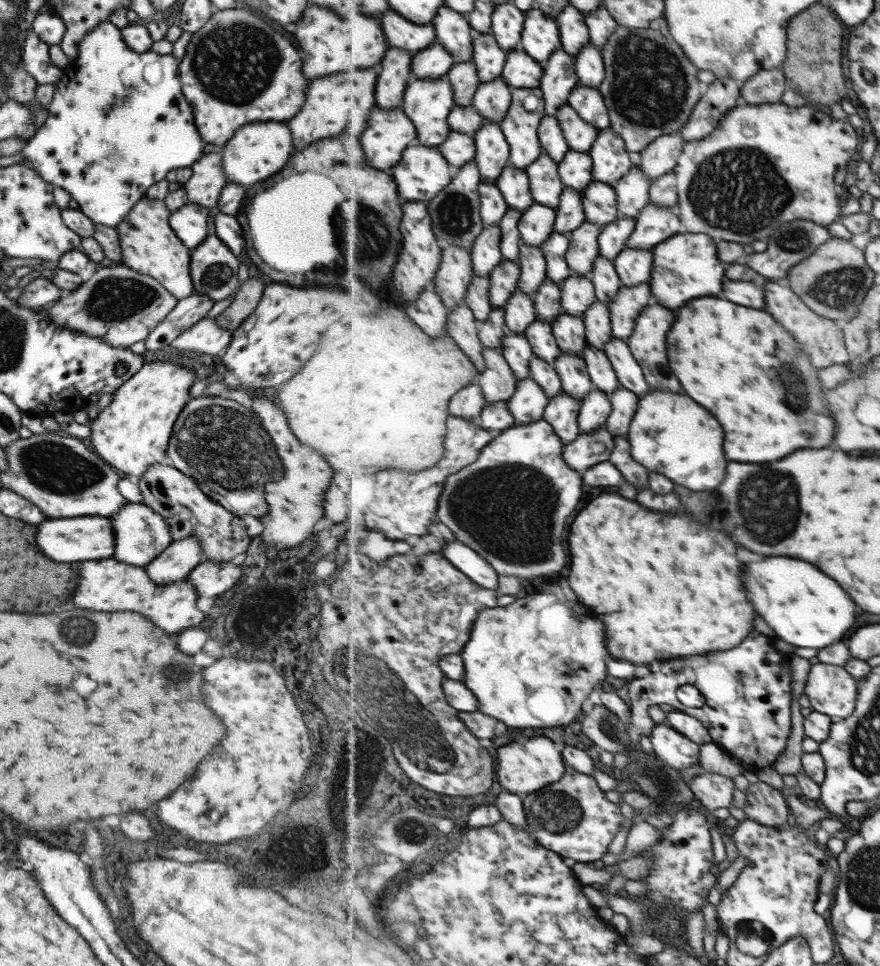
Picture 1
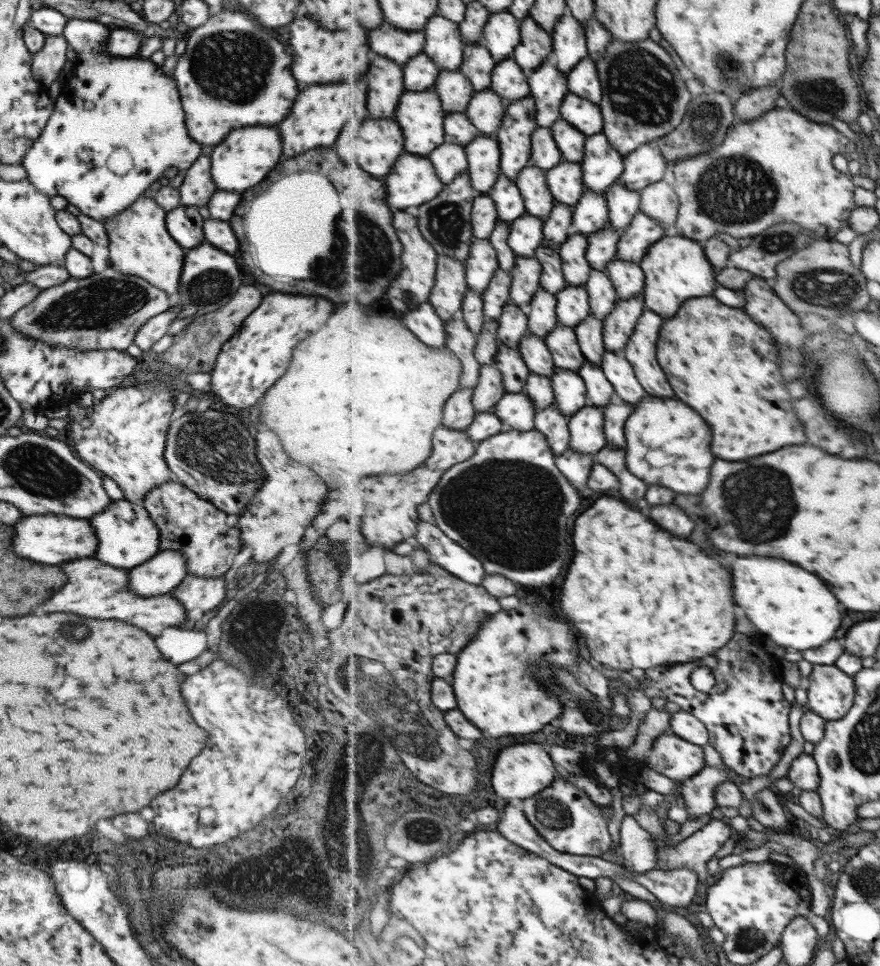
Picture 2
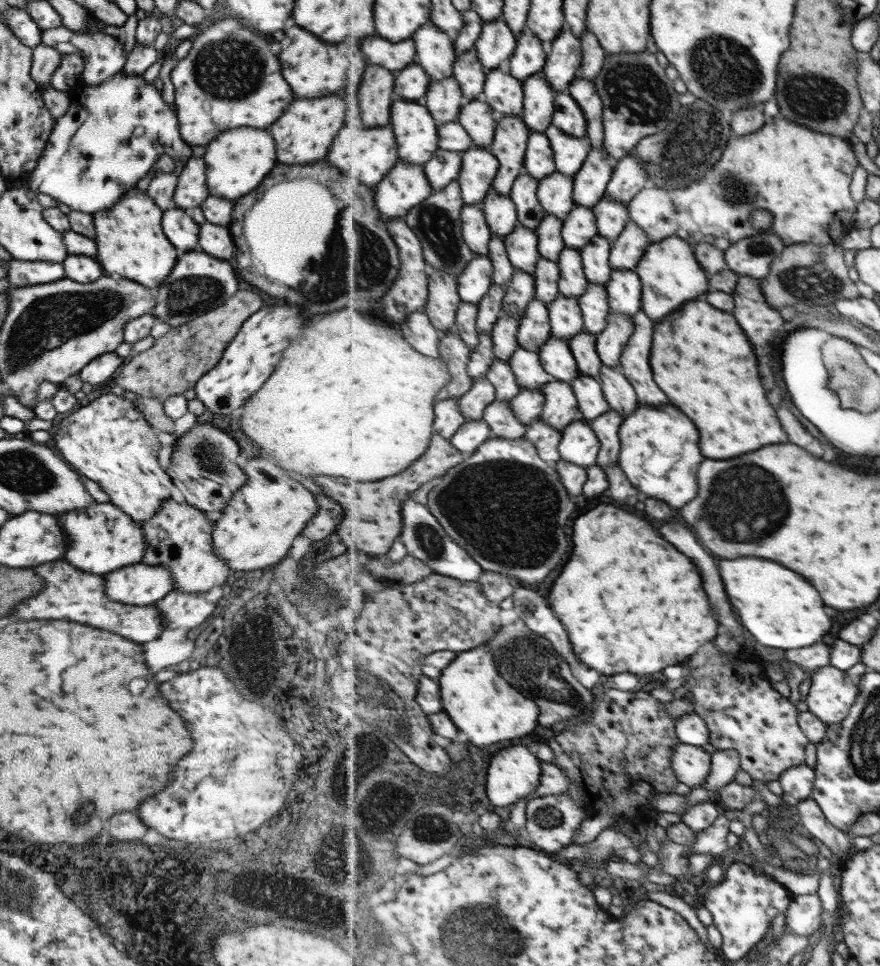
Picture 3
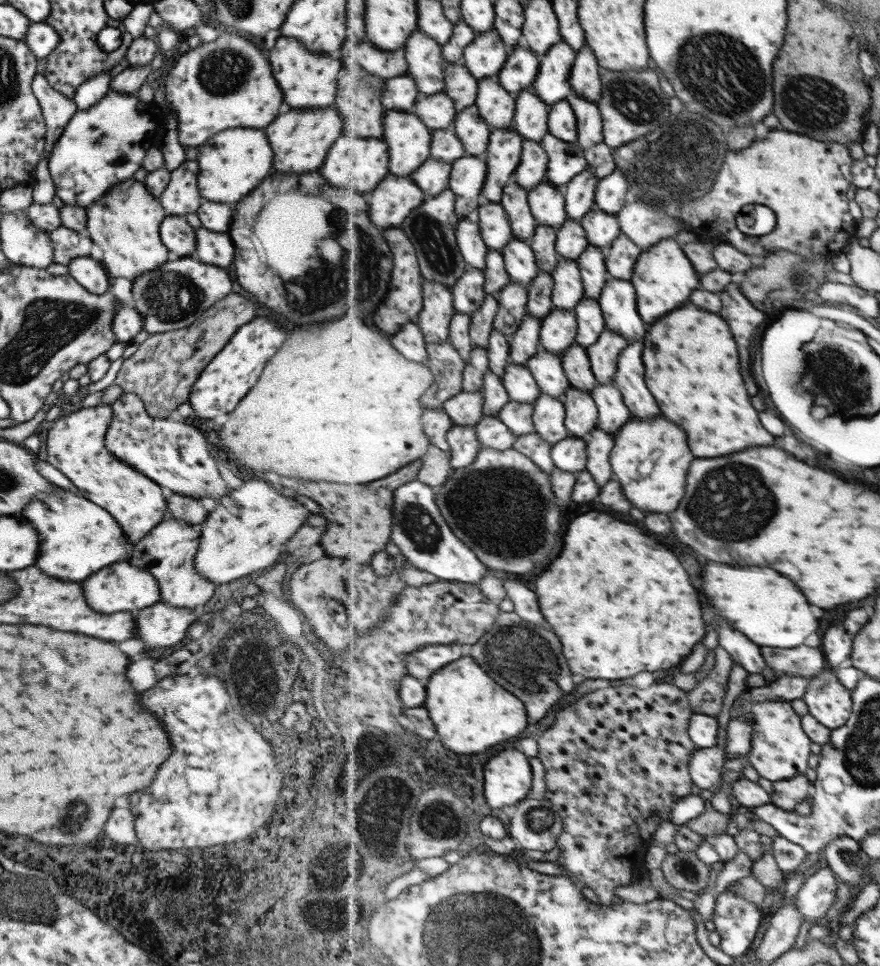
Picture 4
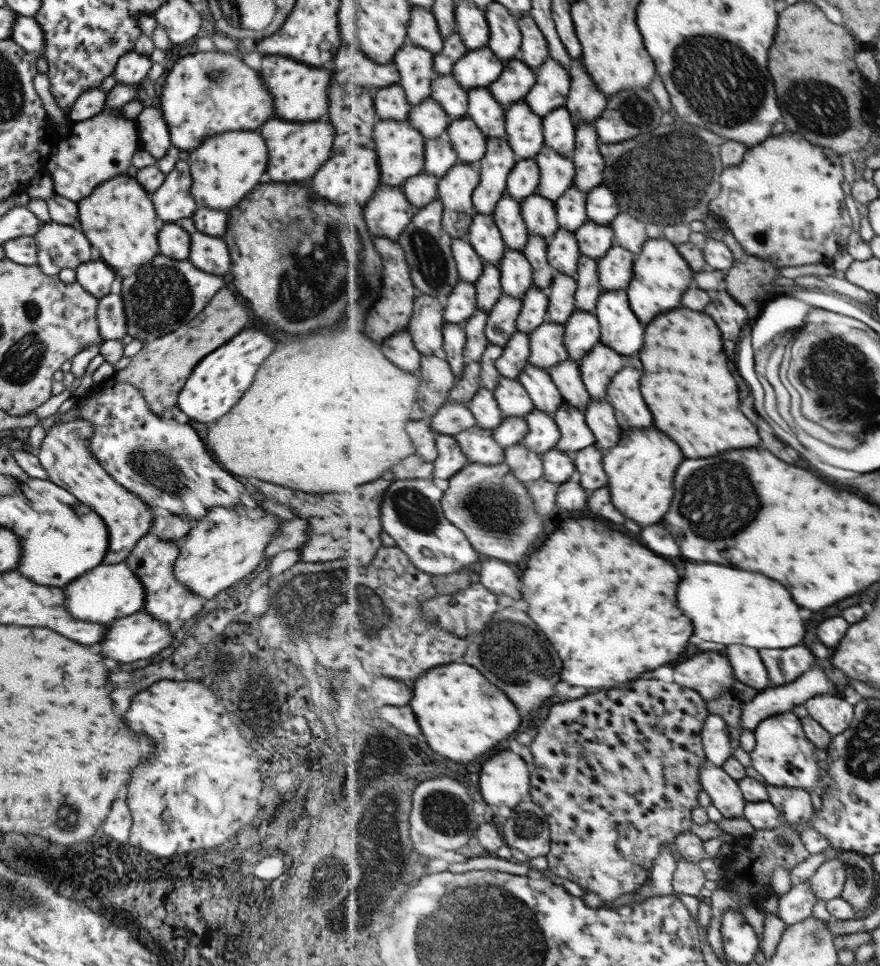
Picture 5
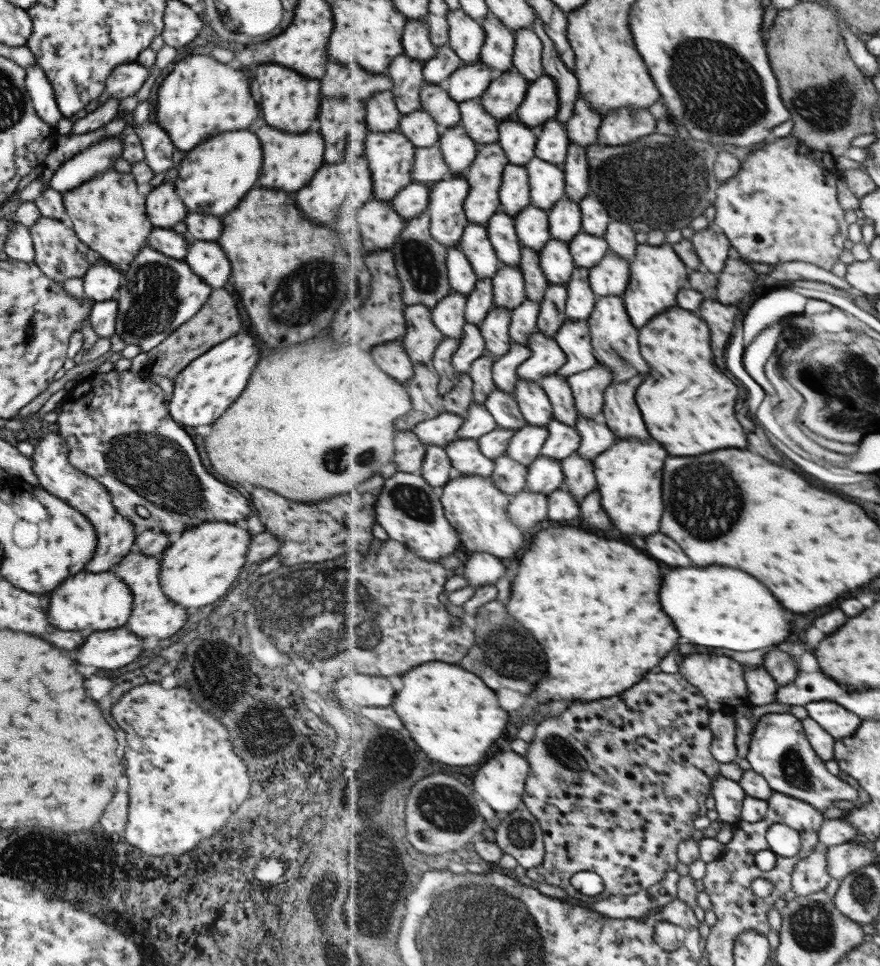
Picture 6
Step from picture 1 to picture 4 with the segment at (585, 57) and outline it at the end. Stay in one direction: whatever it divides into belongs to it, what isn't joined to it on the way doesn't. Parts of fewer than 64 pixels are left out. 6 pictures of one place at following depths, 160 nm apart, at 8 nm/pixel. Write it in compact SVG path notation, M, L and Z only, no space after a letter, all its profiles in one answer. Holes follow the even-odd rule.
M575 92L566 99L571 103L578 118L578 141L585 150L587 169L596 174L600 180L613 174L617 167L616 160L613 149L604 139L604 120L598 103L575 96Z

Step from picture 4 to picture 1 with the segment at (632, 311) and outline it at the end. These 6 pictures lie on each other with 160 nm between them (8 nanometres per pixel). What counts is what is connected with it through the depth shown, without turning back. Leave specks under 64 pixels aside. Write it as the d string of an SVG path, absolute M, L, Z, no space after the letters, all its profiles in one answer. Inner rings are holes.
M628 247L619 253L614 263L623 286L649 283L654 272L654 252Z

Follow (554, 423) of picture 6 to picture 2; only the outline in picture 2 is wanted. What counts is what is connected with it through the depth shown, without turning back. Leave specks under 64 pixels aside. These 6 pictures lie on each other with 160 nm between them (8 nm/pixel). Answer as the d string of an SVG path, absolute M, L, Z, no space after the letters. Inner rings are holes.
M586 360L578 373L585 379L589 404L603 408L616 397L616 388L607 378L602 365Z

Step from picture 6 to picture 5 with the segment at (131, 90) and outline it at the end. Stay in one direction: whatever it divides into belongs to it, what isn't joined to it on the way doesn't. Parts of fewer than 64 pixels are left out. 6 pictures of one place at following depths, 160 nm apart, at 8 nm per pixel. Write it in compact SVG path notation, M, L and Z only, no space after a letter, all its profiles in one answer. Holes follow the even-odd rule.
M134 50L120 56L113 69L115 82L123 86L138 86L143 82L152 62L149 55Z

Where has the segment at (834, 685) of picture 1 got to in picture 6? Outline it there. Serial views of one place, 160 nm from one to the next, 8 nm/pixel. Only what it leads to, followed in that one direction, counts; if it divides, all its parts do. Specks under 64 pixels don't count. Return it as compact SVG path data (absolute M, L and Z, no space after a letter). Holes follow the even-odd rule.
M810 702L805 709L837 740L850 737L862 725L861 717L837 702Z

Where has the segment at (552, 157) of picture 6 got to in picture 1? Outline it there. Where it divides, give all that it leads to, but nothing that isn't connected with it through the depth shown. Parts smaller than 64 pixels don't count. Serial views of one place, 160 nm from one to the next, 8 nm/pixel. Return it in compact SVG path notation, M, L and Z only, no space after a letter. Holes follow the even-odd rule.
M578 86L572 91L568 103L581 115L581 118L599 130L612 126L609 107L598 88Z

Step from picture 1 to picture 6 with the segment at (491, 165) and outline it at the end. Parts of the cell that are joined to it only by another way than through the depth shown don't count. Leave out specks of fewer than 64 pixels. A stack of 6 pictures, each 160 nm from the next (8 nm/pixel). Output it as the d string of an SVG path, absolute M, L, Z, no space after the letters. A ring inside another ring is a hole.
M465 175L449 176L432 185L430 208L427 210L432 216L430 232L449 247L459 246L470 223L464 209L469 193L470 182Z

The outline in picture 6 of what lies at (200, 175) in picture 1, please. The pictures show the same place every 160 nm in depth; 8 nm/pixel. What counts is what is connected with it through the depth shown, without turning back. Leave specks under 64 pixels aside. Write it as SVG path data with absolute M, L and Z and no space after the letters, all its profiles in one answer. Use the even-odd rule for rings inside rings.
M165 182L145 191L144 209L147 220L157 228L170 229L187 214L173 183Z

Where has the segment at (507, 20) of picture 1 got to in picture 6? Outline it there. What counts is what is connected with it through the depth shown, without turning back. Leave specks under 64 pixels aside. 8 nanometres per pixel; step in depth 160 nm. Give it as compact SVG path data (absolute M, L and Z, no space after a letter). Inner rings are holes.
M482 60L475 64L464 64L449 77L449 96L457 102L482 98L490 89L497 70Z

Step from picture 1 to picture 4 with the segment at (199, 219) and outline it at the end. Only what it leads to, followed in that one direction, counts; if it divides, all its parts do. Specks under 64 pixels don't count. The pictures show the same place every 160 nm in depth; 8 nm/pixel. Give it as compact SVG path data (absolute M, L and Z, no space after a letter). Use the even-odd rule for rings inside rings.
M181 216L163 218L163 222L159 224L159 236L161 236L161 242L165 244L165 248L169 252L177 254L177 256L169 256L169 260L187 256L193 252L193 246L195 246L193 228Z

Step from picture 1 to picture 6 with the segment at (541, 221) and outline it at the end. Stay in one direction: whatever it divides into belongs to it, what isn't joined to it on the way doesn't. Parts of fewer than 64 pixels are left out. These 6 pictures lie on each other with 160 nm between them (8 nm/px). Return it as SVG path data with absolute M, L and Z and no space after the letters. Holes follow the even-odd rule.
M502 265L493 278L495 307L508 308L512 311L527 299L526 278L519 266Z

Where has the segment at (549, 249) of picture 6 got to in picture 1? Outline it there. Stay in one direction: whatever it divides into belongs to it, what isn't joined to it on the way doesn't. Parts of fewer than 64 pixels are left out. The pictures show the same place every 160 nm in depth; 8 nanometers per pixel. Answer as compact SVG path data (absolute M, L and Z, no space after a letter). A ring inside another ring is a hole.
M594 180L582 193L587 221L603 228L621 218L614 184Z

